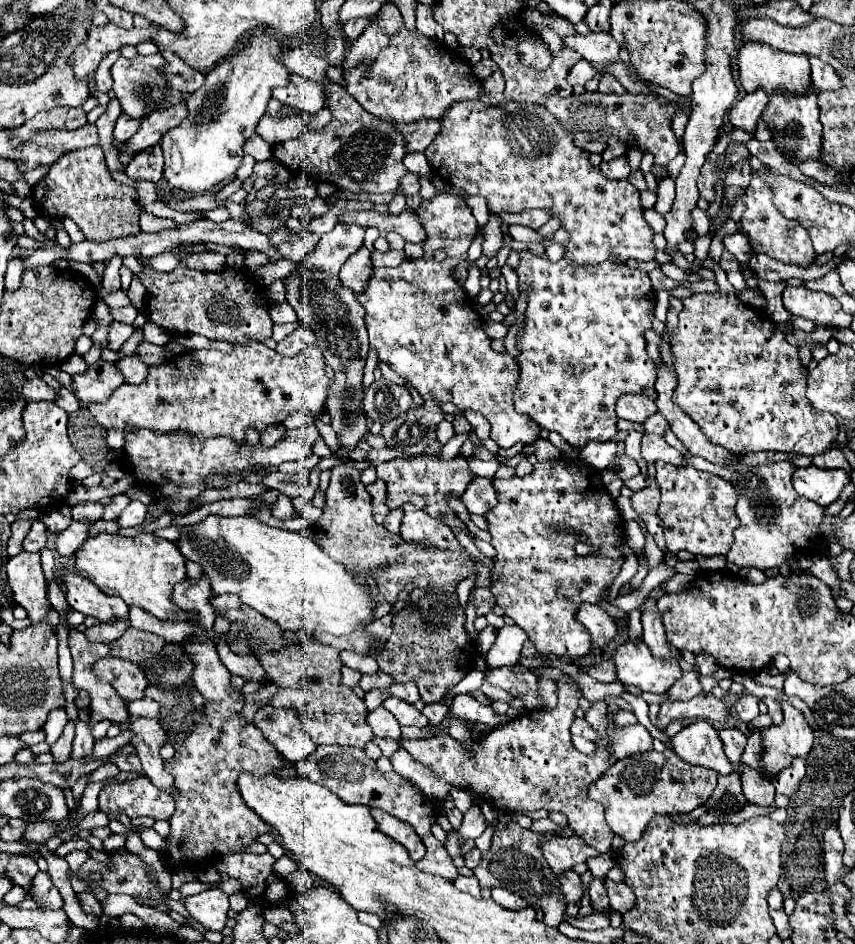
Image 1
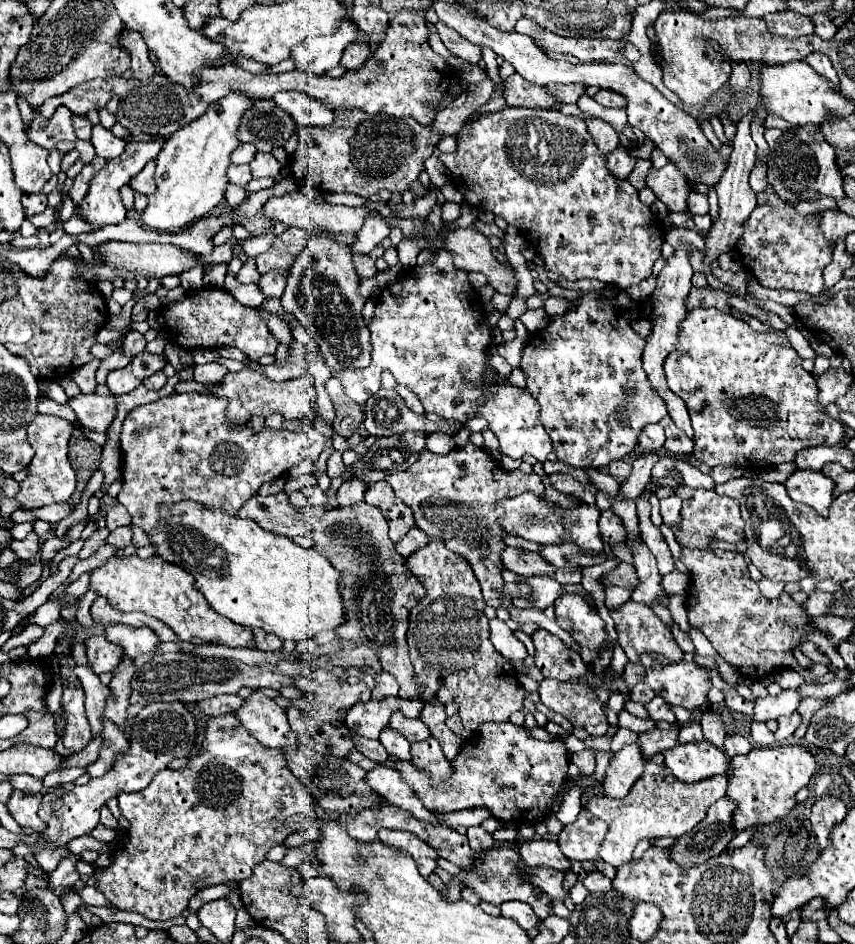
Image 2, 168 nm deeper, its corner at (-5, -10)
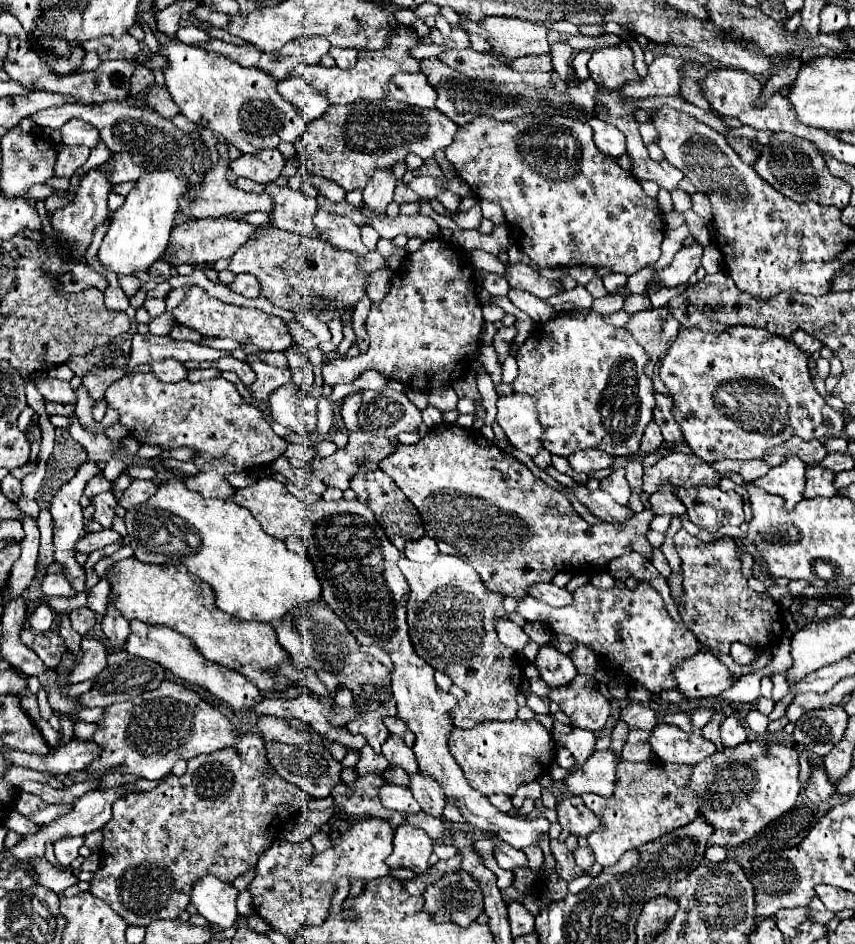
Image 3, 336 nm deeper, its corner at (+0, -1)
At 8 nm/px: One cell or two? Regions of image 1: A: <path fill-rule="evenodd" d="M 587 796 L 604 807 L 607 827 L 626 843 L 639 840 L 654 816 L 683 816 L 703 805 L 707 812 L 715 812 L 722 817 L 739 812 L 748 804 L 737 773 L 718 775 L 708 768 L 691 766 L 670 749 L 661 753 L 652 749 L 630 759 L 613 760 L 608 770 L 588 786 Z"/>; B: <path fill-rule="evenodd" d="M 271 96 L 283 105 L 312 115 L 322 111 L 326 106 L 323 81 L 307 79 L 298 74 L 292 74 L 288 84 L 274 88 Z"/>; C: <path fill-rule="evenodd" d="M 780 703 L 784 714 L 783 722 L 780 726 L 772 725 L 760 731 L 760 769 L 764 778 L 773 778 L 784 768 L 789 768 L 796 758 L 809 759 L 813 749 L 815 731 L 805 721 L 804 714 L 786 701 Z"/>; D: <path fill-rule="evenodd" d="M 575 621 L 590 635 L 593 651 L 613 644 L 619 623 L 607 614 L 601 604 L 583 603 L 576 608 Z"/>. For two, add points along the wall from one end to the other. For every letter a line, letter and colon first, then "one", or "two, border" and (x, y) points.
A: two, border (718, 775), (717, 783), (703, 804)
B: one
C: one
D: one

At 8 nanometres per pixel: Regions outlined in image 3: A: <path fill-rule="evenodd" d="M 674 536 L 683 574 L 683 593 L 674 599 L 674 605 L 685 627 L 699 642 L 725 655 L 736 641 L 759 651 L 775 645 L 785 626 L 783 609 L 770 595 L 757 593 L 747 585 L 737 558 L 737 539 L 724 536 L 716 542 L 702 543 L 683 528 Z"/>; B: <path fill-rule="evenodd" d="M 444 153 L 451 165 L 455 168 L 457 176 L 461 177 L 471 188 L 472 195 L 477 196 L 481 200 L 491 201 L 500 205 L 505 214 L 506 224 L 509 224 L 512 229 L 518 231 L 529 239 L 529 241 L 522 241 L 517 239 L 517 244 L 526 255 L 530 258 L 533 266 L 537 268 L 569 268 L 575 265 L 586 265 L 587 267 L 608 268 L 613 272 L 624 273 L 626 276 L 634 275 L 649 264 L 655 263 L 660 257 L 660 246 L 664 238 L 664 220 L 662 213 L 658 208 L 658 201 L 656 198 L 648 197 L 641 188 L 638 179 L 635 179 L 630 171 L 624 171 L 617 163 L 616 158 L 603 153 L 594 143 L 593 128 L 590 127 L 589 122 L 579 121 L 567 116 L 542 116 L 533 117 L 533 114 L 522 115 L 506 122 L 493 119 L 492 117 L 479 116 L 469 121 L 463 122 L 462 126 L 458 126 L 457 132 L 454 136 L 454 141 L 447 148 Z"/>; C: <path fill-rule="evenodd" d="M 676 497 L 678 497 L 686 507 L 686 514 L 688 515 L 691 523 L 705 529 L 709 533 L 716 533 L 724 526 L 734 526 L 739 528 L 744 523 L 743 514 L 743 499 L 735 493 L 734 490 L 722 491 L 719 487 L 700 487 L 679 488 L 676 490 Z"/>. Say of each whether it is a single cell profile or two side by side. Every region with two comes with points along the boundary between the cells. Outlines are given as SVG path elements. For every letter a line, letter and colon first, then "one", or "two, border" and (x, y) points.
A: one
B: one
C: one

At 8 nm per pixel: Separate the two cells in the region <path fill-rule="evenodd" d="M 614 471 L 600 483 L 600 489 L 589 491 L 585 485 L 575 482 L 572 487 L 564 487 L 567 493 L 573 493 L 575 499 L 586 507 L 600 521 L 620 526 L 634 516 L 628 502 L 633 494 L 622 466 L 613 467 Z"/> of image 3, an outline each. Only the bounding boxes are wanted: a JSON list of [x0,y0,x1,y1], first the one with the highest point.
[[600,466,633,506],[564,482,634,526]]

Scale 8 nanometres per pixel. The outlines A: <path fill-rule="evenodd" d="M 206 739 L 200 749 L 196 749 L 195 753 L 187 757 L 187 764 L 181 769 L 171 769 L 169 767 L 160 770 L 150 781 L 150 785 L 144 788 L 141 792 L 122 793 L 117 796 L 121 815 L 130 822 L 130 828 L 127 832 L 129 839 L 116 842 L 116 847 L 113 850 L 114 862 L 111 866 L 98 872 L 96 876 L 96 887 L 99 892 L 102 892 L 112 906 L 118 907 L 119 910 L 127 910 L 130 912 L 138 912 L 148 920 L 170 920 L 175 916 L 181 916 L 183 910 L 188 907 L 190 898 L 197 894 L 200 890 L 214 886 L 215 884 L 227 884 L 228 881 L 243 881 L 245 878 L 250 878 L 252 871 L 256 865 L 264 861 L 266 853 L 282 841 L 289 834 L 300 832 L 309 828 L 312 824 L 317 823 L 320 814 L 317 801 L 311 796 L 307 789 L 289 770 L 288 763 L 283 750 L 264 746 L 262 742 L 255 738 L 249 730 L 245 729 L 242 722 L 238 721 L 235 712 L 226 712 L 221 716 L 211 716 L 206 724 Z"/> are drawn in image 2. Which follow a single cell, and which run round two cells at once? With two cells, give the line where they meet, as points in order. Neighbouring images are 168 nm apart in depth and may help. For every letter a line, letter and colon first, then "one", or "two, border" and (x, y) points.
A: one

